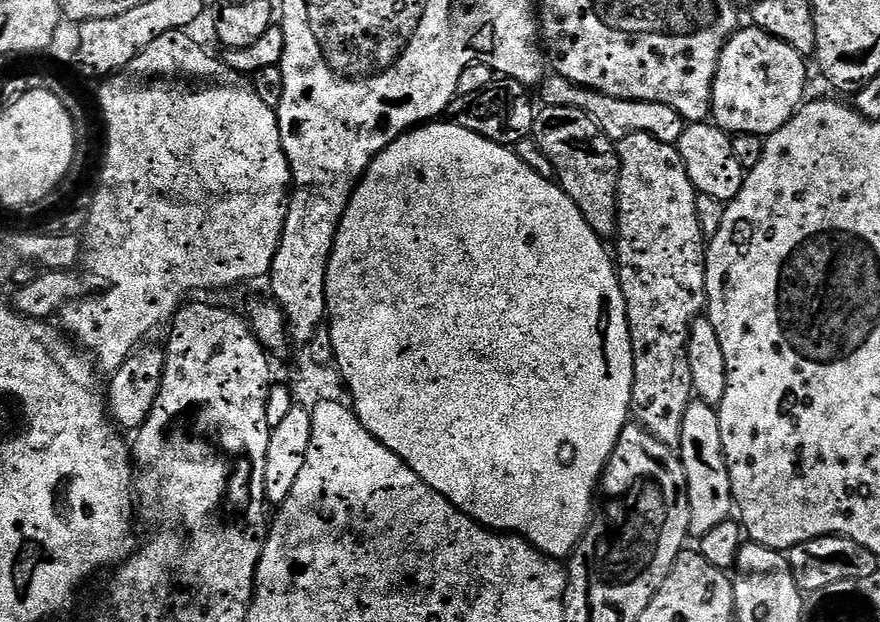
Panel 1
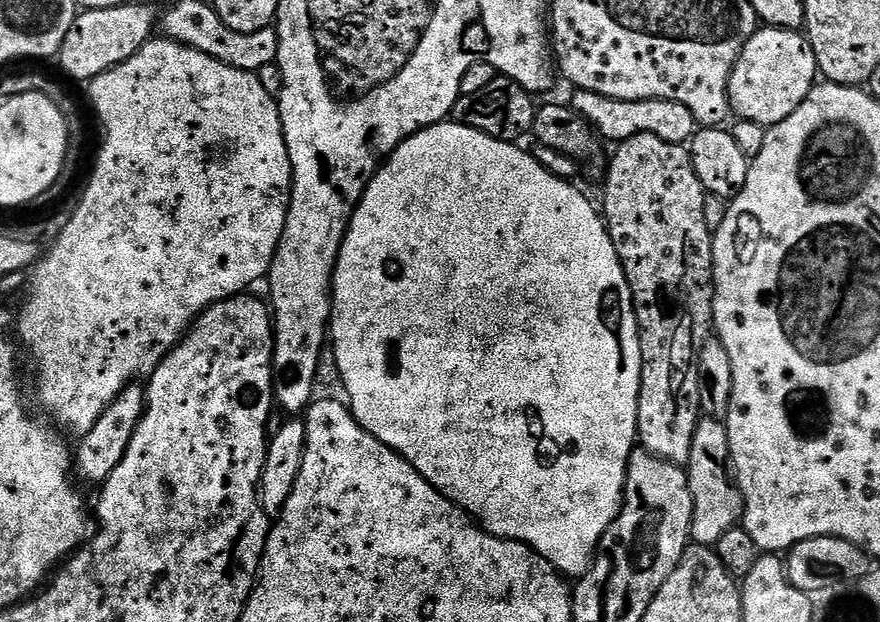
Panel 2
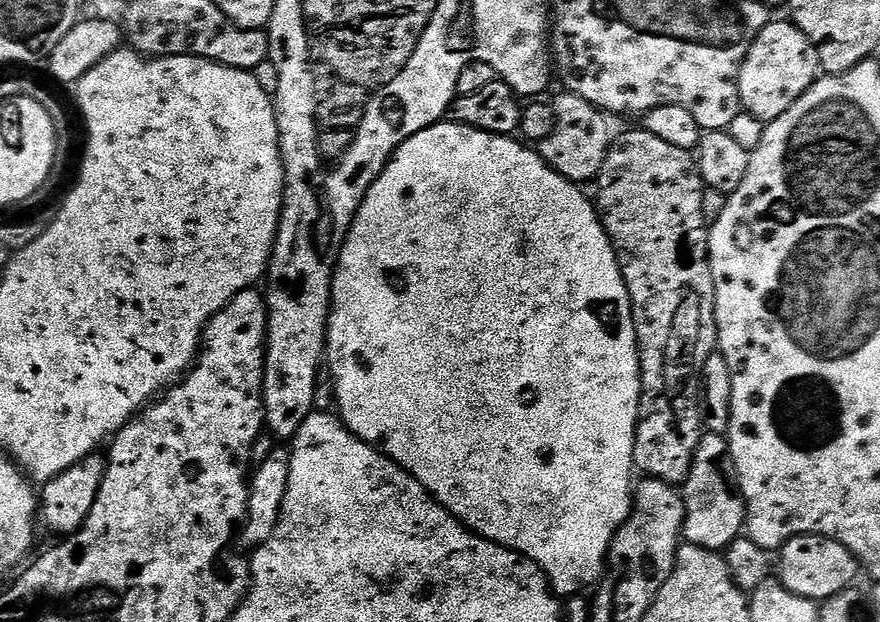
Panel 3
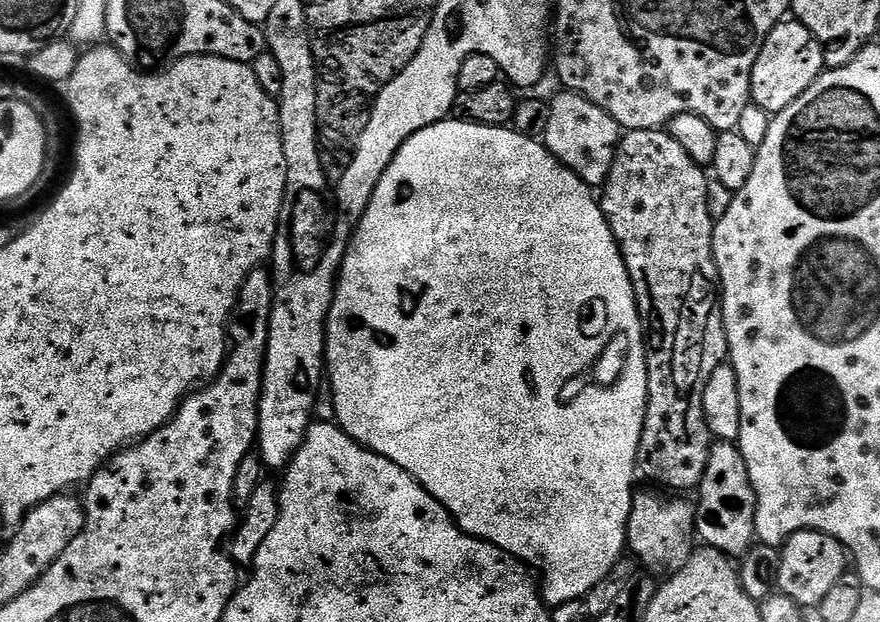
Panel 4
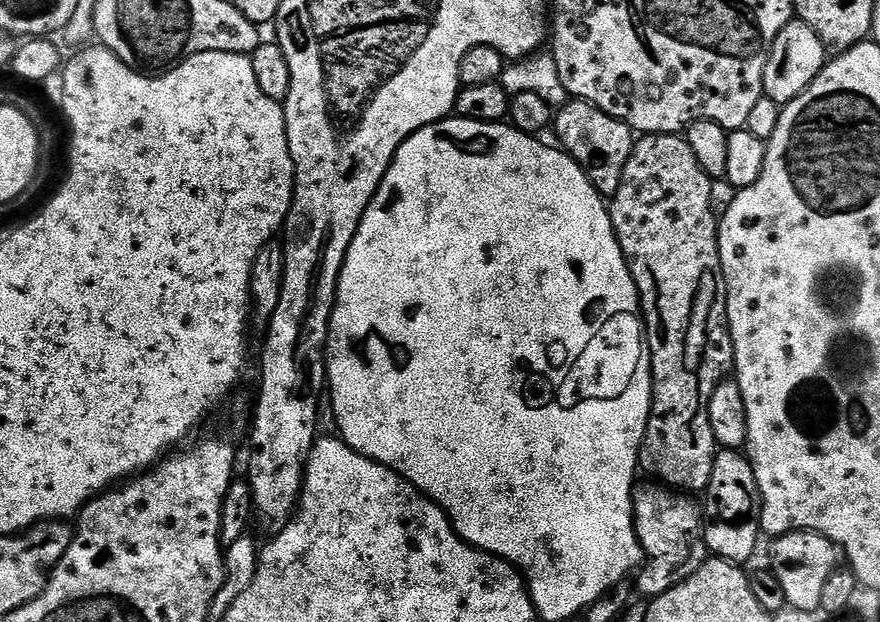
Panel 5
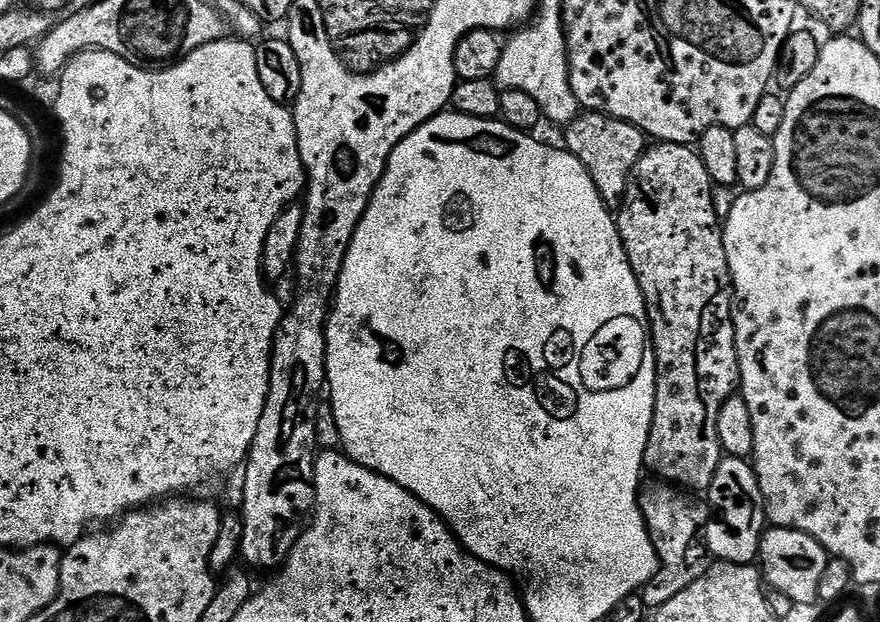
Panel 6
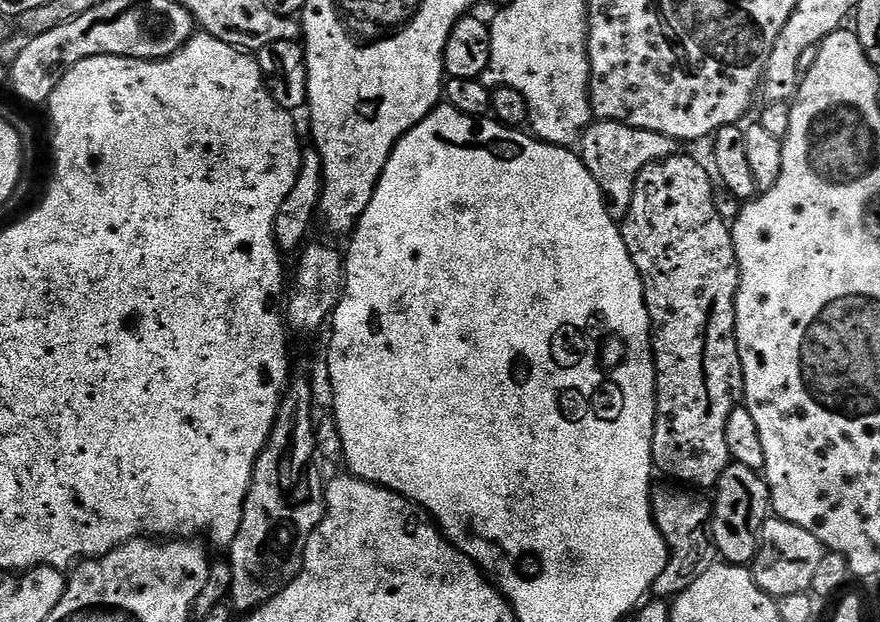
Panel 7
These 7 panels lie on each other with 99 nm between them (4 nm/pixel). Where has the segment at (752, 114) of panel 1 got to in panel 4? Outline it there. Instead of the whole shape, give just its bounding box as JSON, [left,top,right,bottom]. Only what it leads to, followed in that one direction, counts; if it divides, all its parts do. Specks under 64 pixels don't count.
[752,18,825,113]

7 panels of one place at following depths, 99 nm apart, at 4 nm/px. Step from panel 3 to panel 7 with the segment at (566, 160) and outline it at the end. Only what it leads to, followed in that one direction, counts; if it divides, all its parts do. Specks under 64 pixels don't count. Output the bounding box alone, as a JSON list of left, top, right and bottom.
[578,120,677,222]

